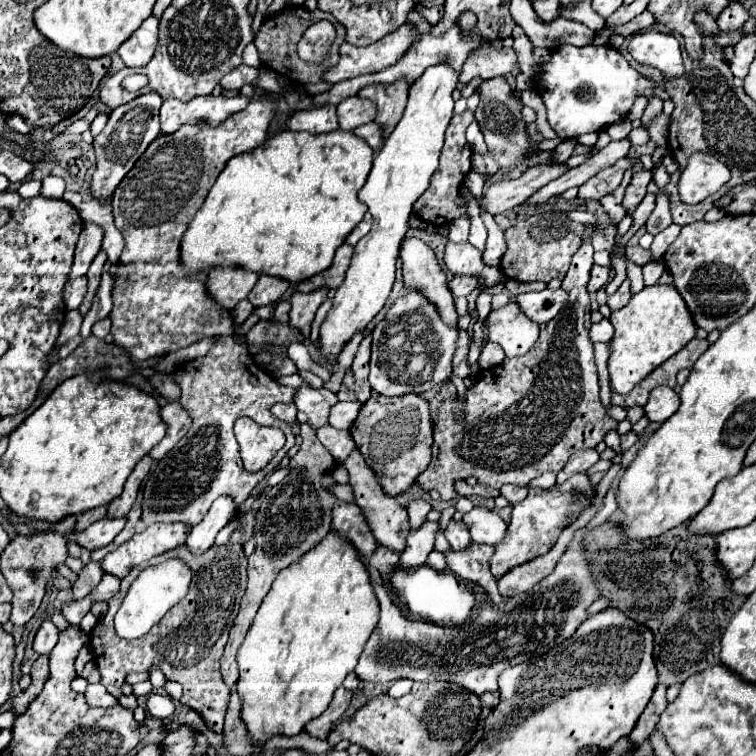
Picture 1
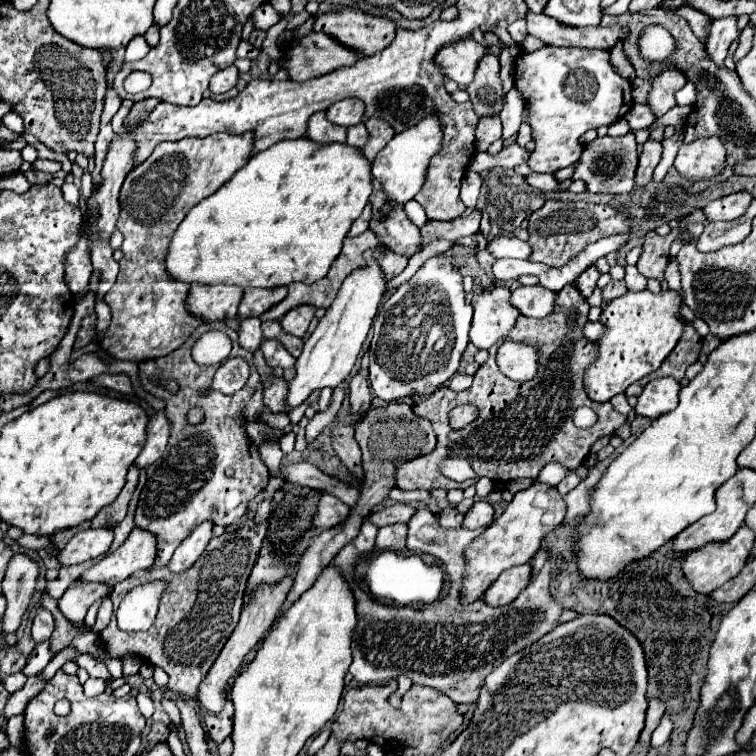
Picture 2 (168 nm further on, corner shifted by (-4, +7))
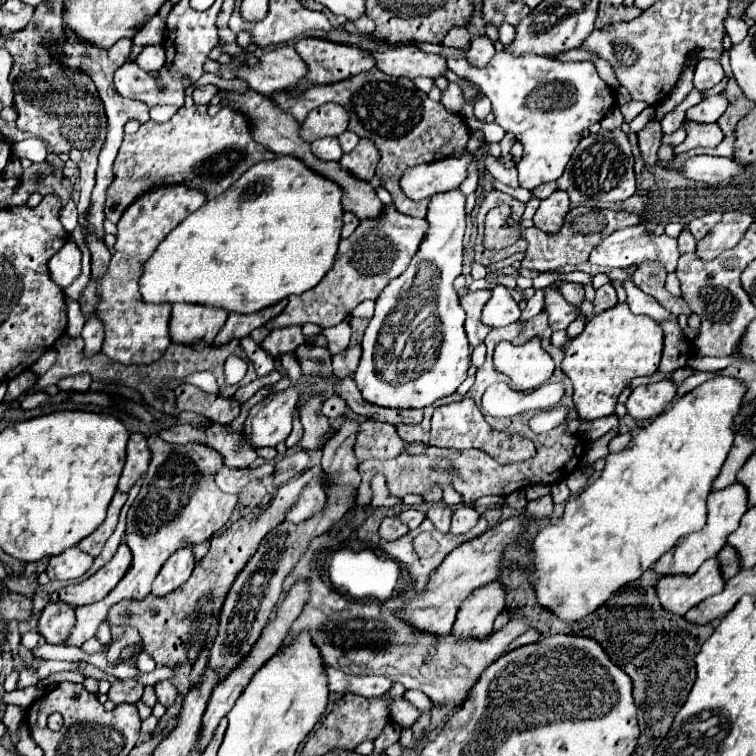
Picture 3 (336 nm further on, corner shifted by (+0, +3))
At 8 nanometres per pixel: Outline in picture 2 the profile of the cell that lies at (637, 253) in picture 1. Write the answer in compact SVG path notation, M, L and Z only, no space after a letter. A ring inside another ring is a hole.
M677 230L669 236L659 236L655 232L649 232L645 242L643 242L643 254L637 262L639 272L645 278L655 278L659 282L663 282L663 272L665 266L669 264L669 246L673 244L673 240L677 238Z

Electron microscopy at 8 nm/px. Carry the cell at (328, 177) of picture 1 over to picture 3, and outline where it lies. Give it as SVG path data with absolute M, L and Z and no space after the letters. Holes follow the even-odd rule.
M277 156L273 160L267 162L257 162L253 168L249 168L227 192L223 192L221 196L217 196L215 200L205 202L199 210L195 210L191 216L187 216L153 252L153 256L149 258L149 264L143 266L143 276L139 280L141 286L141 296L147 302L193 302L193 304L209 304L209 306L217 306L217 308L225 308L229 312L257 312L263 310L291 294L303 294L309 288L315 288L319 284L319 280L327 274L327 270L333 266L335 262L335 254L337 254L337 244L341 240L341 228L343 228L343 208L341 208L341 186L333 184L331 180L325 180L323 176L315 176L315 172L311 168L305 168L305 164L301 164L301 160L297 160L297 156Z

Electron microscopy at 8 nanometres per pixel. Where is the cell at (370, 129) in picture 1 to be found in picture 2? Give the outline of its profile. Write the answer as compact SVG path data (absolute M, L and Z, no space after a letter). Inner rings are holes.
M355 124L355 126L349 126L349 128L347 128L347 144L349 144L349 146L361 148L367 138L369 138L369 136L367 136L365 124Z

